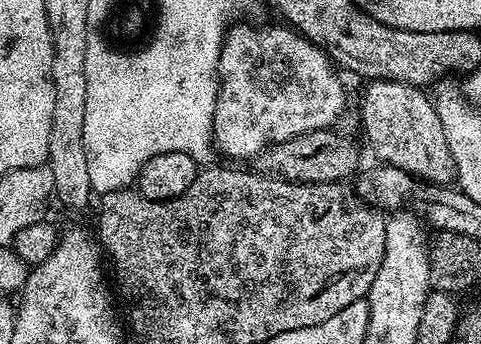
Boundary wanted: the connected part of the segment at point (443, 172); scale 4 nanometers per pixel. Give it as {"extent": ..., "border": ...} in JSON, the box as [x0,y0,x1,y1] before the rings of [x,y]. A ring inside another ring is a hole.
{"extent":[361,79,455,185],"border":[[[374,79],[366,82],[364,86],[365,92],[361,95],[361,127],[369,138],[370,149],[381,158],[378,160],[382,164],[405,170],[418,180],[426,179],[426,184],[429,185],[452,184],[455,176],[451,149],[447,149],[447,137],[443,133],[439,113],[433,108],[432,98],[422,88],[396,83],[390,79]]]}

